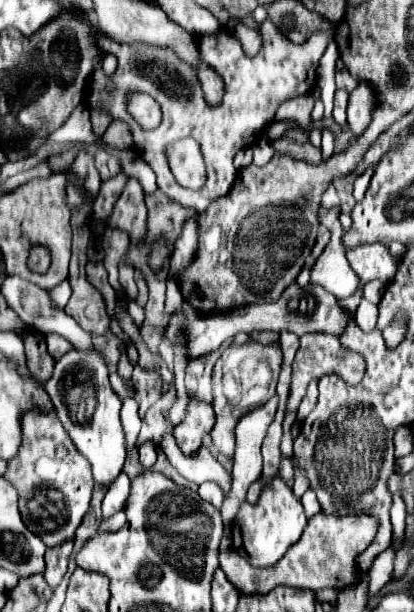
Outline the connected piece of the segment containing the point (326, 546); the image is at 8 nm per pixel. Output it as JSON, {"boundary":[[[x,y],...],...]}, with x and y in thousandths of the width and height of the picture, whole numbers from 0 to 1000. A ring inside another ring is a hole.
{"boundary":[[[783,837],[758,840],[744,850],[739,869],[729,882],[691,902],[691,908],[647,931],[609,928],[565,895],[560,889],[531,889],[531,931],[546,938],[551,951],[560,951],[580,971],[643,971],[667,958],[700,958],[720,964],[773,964],[773,961],[812,961],[831,964],[870,948],[870,931],[860,922],[860,908],[879,902],[918,859],[918,850],[894,840],[836,840],[836,843],[787,843]]]}

